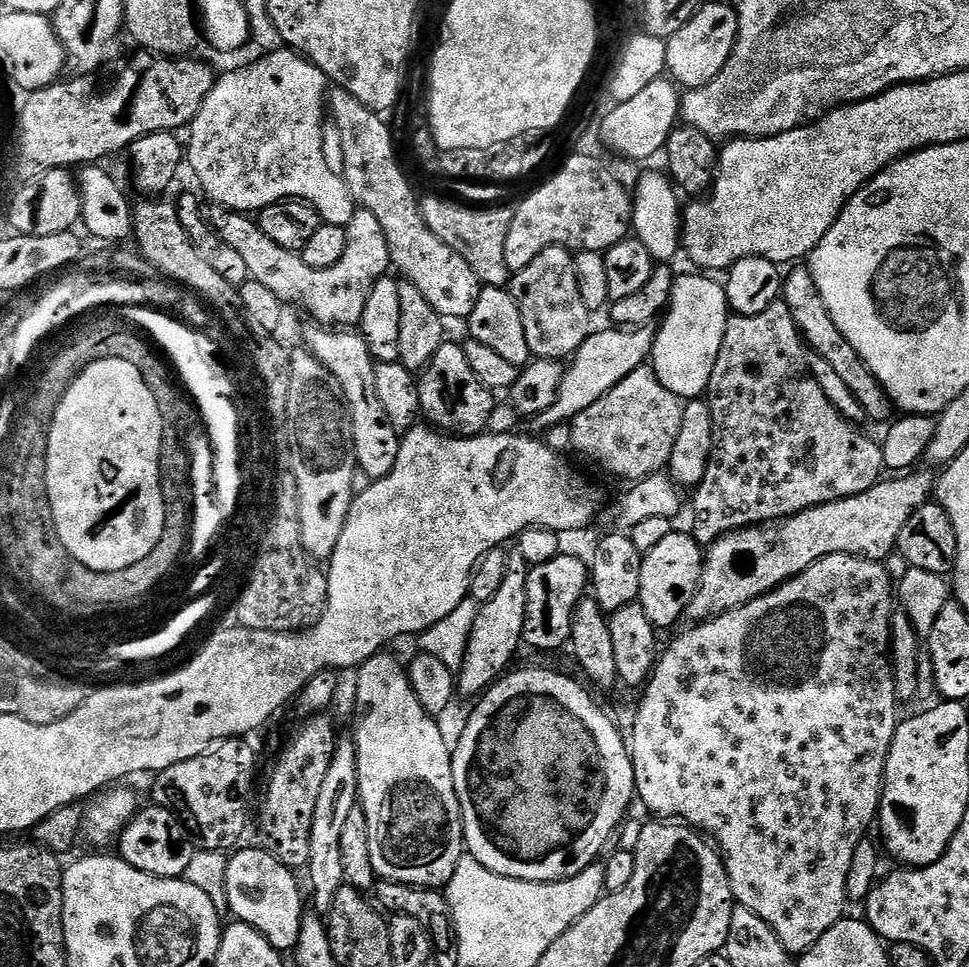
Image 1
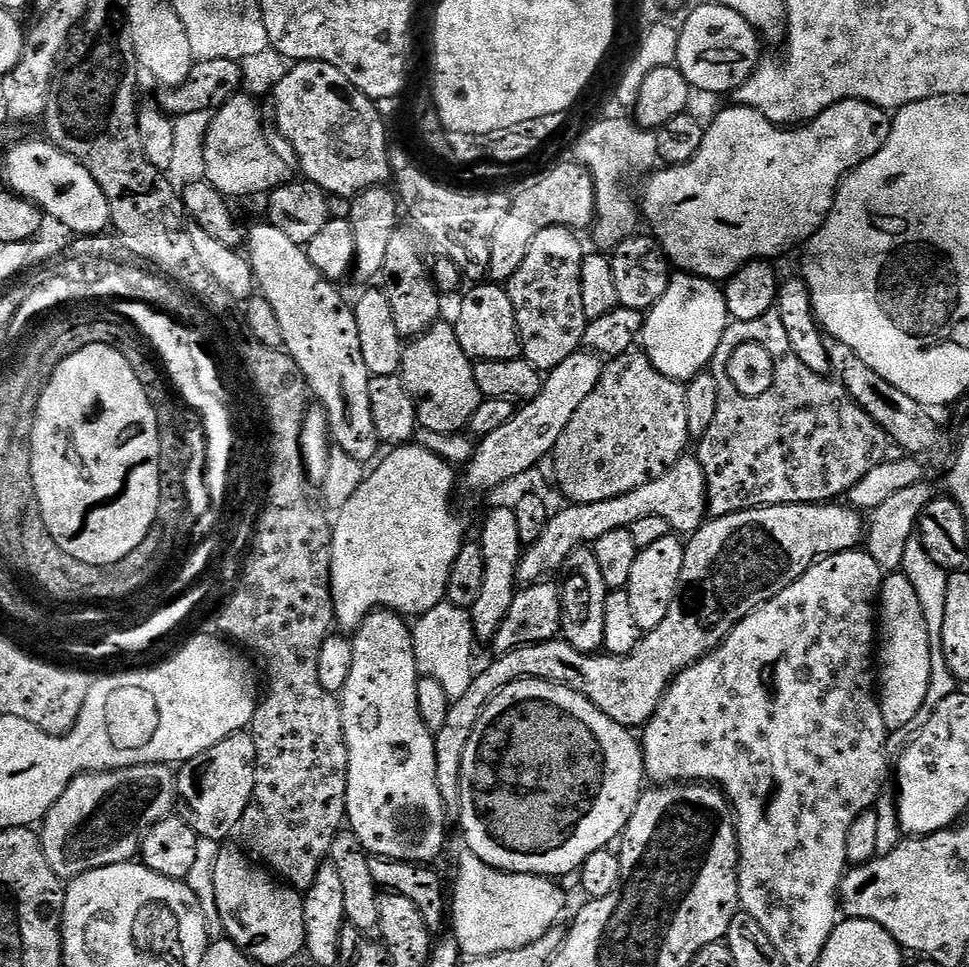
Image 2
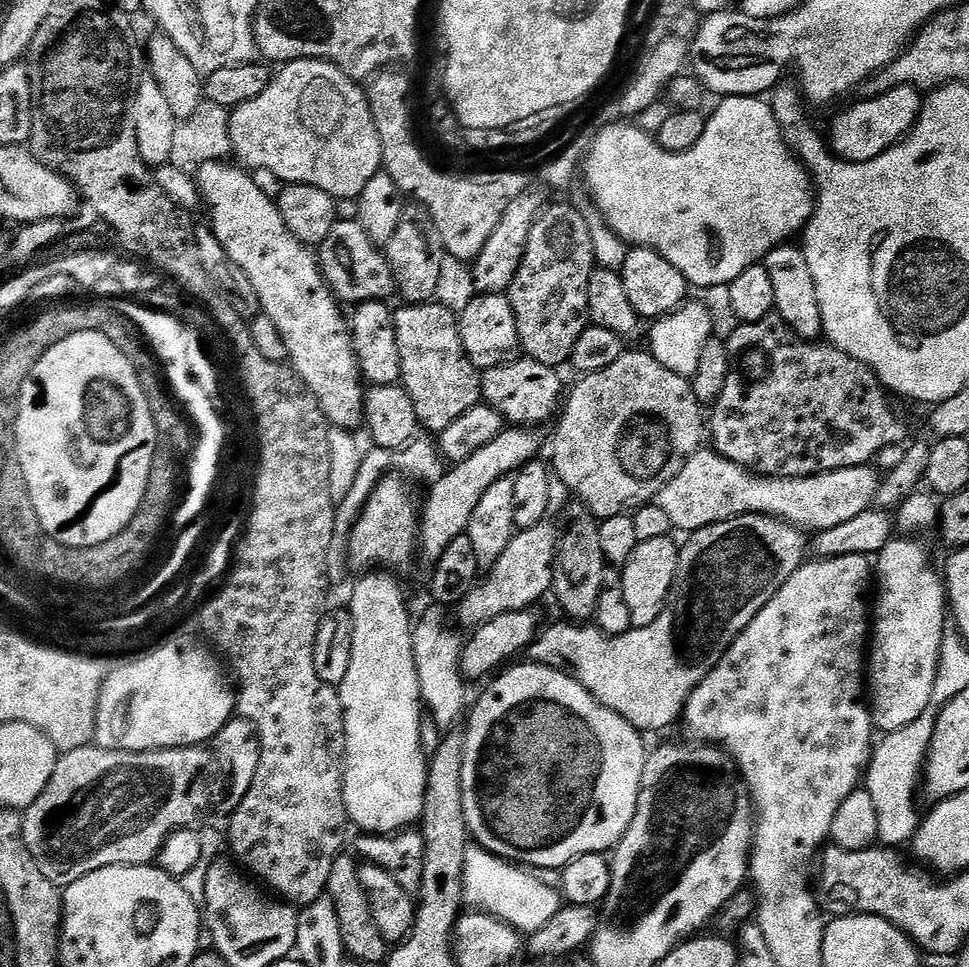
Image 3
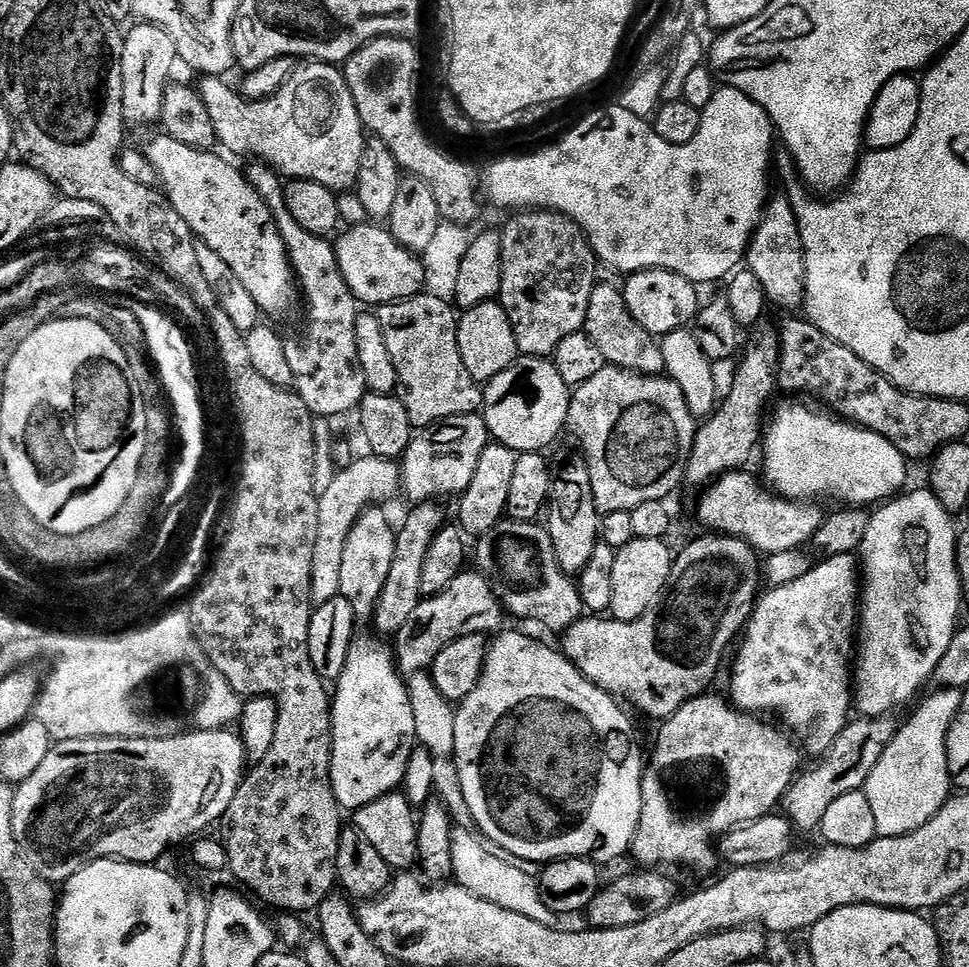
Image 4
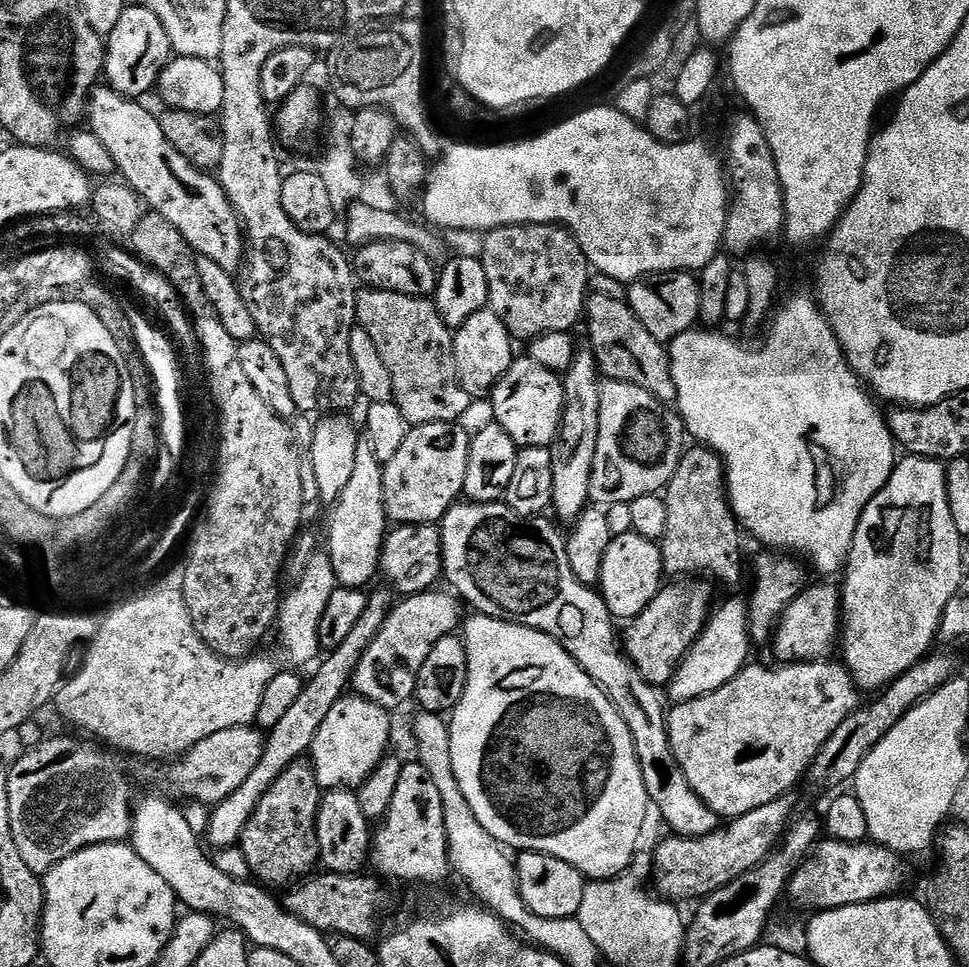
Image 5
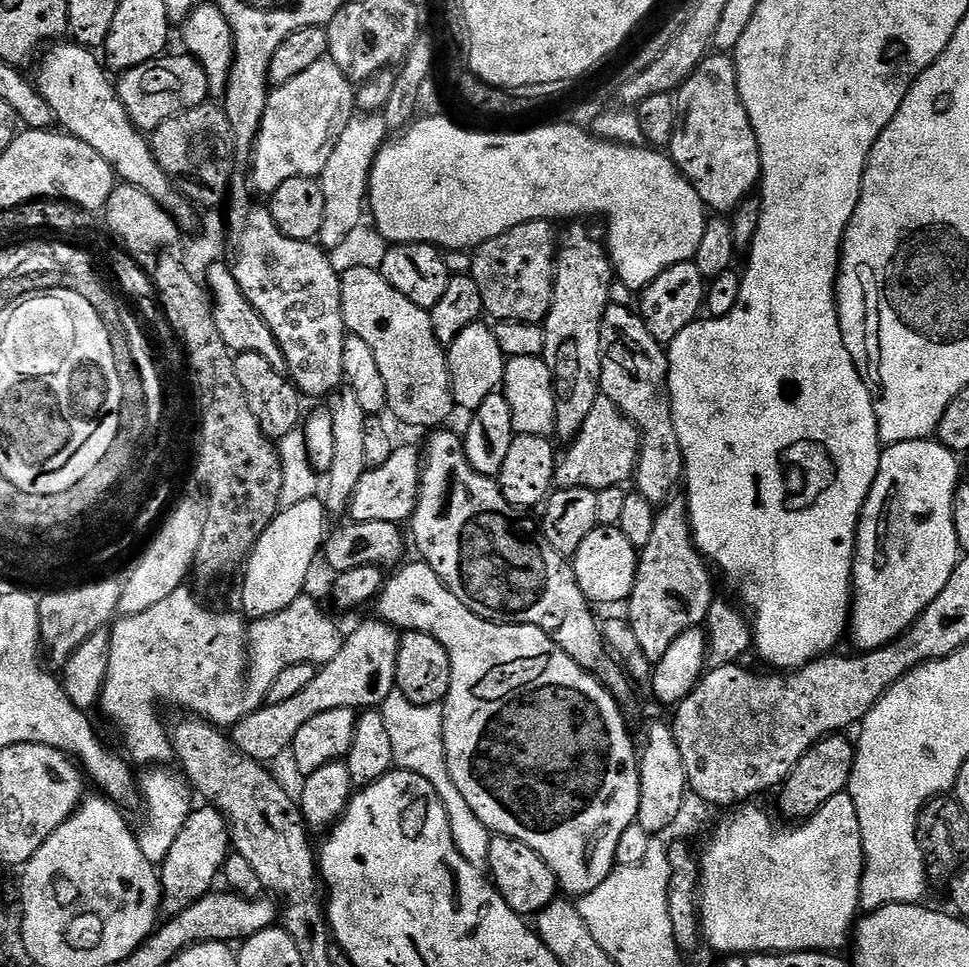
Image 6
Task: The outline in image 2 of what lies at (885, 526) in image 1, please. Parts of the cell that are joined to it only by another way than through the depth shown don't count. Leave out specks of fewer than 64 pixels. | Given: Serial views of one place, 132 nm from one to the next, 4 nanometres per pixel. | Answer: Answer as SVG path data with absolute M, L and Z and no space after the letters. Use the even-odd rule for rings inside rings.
M840 502L751 508L717 520L709 519L701 524L697 532L691 533L684 544L678 590L670 602L670 611L664 615L662 622L656 624L655 630L641 635L638 646L629 656L585 654L574 650L574 646L570 646L570 642L562 638L547 640L541 644L527 644L518 650L497 655L493 664L486 665L481 672L479 669L473 675L466 694L452 701L450 714L446 714L442 730L434 733L436 781L438 794L445 809L456 810L460 807L462 754L466 754L466 742L470 742L470 734L474 734L474 726L484 707L506 686L519 680L548 680L552 684L561 684L570 690L581 692L591 704L602 710L602 714L606 714L606 718L618 722L623 728L643 729L654 714L658 702L664 697L664 691L679 672L686 670L691 664L696 664L703 656L709 656L732 633L734 626L738 626L738 622L742 622L756 608L761 608L767 600L786 590L786 586L802 578L802 574L806 574L810 565L824 559L825 556L859 549L865 536L865 517L857 509Z

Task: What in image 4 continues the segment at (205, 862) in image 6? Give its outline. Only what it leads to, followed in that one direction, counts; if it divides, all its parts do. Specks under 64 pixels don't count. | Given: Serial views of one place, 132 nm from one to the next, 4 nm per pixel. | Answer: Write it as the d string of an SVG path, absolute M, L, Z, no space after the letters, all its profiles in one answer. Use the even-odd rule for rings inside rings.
M436 502L415 505L412 513L404 520L404 525L399 525L394 546L394 566L390 566L390 574L386 578L386 586L376 603L374 617L375 631L384 638L394 638L402 626L406 626L410 614L418 610L422 599L422 562L430 550L430 542L438 535L441 528L445 527L444 512L441 505Z

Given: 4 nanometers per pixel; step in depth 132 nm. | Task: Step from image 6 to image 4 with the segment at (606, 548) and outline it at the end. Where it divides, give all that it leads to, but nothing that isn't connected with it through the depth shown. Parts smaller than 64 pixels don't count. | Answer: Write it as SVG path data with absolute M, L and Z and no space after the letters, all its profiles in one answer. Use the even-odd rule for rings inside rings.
M642 538L631 540L626 546L616 549L614 558L614 574L610 582L614 586L614 594L610 598L611 619L629 624L641 620L647 612L653 611L664 597L668 589L668 579L672 569L674 552L667 548L664 540Z

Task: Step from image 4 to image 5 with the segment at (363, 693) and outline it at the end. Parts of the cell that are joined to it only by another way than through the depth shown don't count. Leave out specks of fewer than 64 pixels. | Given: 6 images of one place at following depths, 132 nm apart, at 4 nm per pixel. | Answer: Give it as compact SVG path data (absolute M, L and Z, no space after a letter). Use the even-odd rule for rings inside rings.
M345 694L338 702L334 702L330 714L326 714L326 720L322 722L322 726L318 726L318 734L314 734L314 742L310 749L310 763L321 790L355 790L363 784L364 779L376 769L378 762L389 751L388 739L392 736L392 720L388 716L391 716L389 709L355 694Z

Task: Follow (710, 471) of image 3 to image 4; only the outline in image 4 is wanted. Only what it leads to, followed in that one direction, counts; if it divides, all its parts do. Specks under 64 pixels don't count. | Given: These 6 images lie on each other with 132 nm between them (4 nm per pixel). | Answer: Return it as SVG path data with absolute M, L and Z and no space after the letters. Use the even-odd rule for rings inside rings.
M748 470L728 472L707 485L701 491L704 493L696 508L697 518L708 527L705 529L716 534L737 536L765 557L803 549L819 530L825 513L819 512L815 503L785 500L784 497L777 496L750 473Z

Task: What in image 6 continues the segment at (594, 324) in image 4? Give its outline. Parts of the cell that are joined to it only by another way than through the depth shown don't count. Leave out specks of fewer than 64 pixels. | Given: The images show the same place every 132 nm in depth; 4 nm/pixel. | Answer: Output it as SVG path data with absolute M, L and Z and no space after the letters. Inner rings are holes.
M609 303L606 314L602 318L602 334L600 335L600 357L602 358L602 374L600 390L602 395L610 398L636 423L642 437L640 441L640 457L636 463L634 477L635 491L642 494L651 504L660 506L673 495L676 487L681 487L684 480L684 455L678 442L678 434L674 430L672 417L672 397L668 394L668 354L665 345L659 344L646 330L646 322L639 311Z

